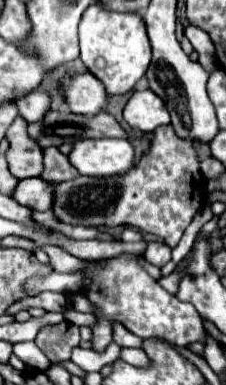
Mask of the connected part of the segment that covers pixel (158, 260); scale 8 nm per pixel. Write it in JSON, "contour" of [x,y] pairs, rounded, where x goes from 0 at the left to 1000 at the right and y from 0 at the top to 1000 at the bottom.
{"contour":[[[659,629],[633,665],[677,691],[730,691],[757,675],[757,644],[739,644],[739,634],[712,629]]]}

